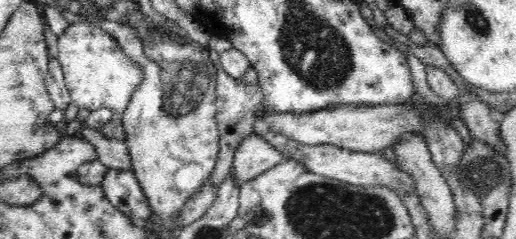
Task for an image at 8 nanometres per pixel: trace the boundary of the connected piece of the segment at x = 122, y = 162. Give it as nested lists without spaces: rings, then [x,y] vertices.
[[[82,126],[79,130],[83,138],[94,145],[97,157],[106,167],[117,170],[131,169],[131,155],[125,141],[110,139],[99,130],[86,126]]]

